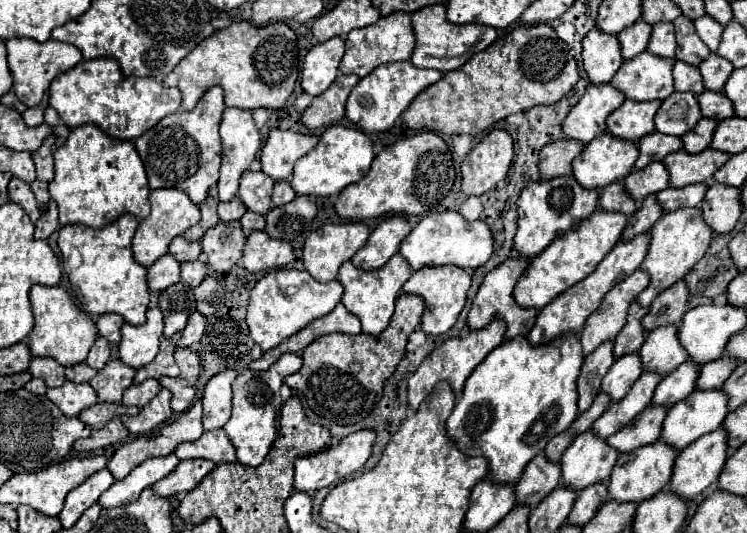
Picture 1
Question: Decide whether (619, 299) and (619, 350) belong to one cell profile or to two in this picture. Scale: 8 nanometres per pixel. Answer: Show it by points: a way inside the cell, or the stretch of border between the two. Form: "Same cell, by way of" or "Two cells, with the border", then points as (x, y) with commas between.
Two cells, with the border (614, 341), (626, 325), (630, 306), (636, 300)

